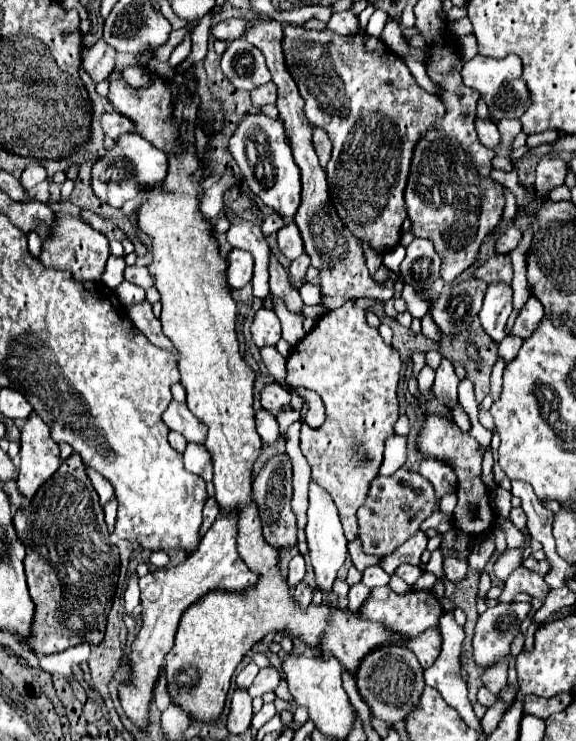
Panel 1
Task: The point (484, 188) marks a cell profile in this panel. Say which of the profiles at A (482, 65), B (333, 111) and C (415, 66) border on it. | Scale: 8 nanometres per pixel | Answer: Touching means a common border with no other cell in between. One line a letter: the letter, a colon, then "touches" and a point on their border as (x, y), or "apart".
A: touches (466, 84)
B: touches (416, 148)
C: touches (433, 80)

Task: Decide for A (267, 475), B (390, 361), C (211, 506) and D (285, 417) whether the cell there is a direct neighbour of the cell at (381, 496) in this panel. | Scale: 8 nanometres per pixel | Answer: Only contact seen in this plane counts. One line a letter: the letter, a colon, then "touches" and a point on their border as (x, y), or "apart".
A: apart
B: touches (364, 503)
C: apart
D: apart

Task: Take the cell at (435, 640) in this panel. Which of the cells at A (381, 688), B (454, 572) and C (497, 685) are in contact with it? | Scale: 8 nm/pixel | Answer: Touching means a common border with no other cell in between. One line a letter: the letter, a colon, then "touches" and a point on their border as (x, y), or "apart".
A: touches (415, 654)
B: apart
C: apart

